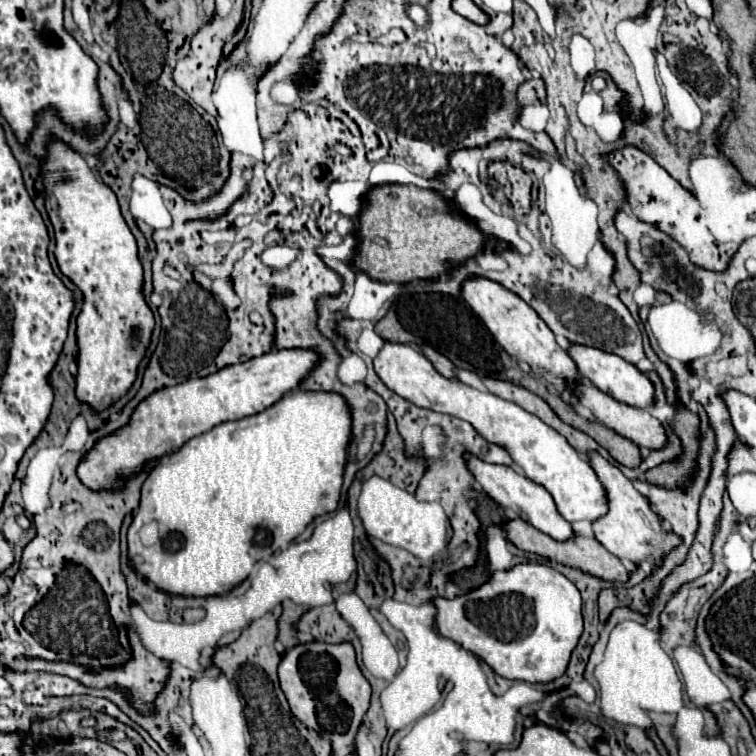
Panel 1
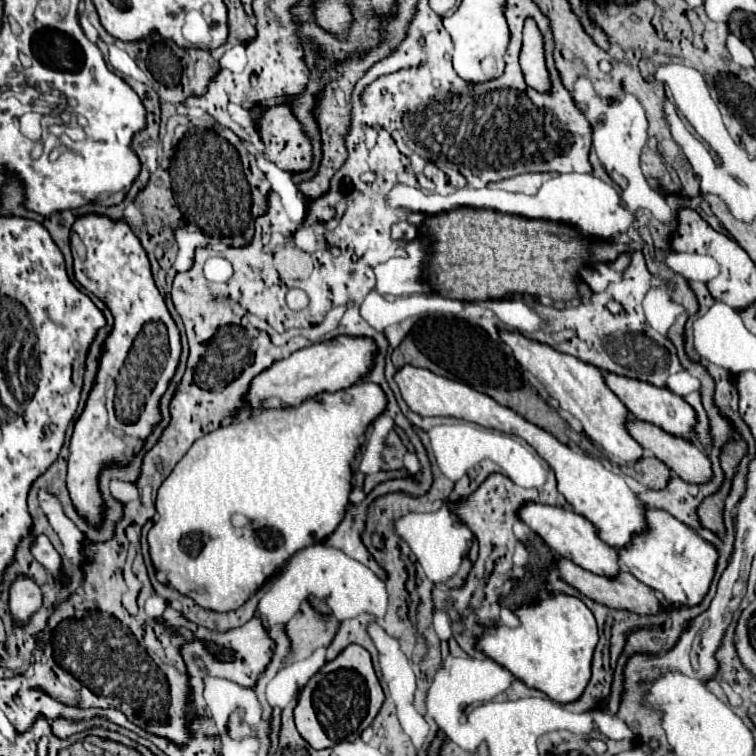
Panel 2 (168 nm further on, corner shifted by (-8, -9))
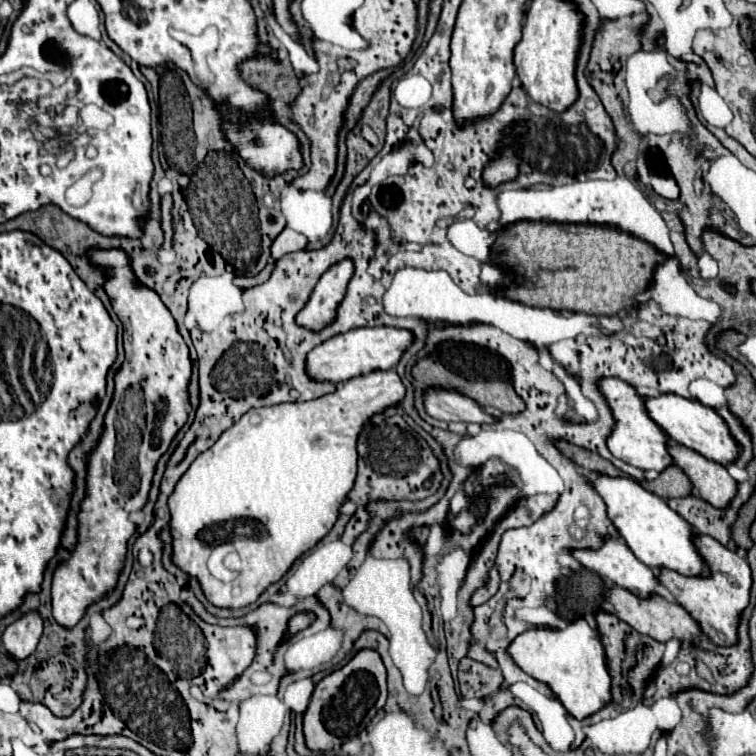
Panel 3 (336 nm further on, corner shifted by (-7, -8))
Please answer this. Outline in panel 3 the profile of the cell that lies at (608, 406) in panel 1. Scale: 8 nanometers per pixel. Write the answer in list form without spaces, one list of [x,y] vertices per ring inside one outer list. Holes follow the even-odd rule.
[[[669,443],[667,451],[673,457],[675,465],[681,467],[683,473],[691,479],[693,489],[707,503],[711,503],[713,507],[725,507],[731,501],[731,497],[735,495],[737,483],[723,465],[679,443]]]

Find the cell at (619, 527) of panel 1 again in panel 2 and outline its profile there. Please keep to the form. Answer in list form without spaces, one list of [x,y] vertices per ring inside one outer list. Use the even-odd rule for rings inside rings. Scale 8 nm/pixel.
[[[648,508],[646,520],[648,530],[644,534],[634,536],[628,548],[618,550],[622,568],[628,570],[646,586],[650,586],[652,590],[660,592],[664,600],[668,600],[670,604],[678,606],[700,604],[710,590],[718,562],[718,550],[702,536],[698,536],[690,526],[676,520],[672,514],[664,510]]]

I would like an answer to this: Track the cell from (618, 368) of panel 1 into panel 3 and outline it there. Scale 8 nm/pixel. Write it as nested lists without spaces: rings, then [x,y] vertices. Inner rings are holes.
[[[663,393],[659,397],[645,397],[643,403],[645,403],[645,411],[649,413],[649,417],[679,445],[695,449],[703,457],[713,459],[723,465],[729,465],[731,461],[735,461],[739,449],[737,449],[735,441],[731,439],[725,421],[711,407],[705,407],[699,401],[685,399],[685,397],[679,397],[673,393]]]

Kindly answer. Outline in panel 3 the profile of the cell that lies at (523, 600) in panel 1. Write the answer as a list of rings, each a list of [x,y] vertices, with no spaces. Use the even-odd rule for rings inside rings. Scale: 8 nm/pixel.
[[[585,617],[573,619],[565,629],[527,629],[509,643],[507,653],[527,675],[545,683],[561,701],[561,705],[579,721],[611,701],[611,679],[605,667],[603,645],[597,641],[595,629]]]

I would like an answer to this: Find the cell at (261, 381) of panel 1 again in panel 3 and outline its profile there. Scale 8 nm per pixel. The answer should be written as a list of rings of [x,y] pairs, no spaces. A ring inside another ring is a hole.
[[[361,327],[343,335],[335,335],[307,353],[305,373],[313,381],[329,381],[333,385],[345,383],[353,377],[373,373],[377,369],[387,371],[399,363],[401,353],[411,345],[411,333],[395,327]]]

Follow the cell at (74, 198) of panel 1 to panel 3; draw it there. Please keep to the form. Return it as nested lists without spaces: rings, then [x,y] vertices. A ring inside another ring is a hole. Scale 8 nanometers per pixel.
[[[121,247],[89,249],[87,259],[93,267],[105,271],[103,289],[123,323],[125,363],[115,377],[115,395],[103,419],[101,439],[87,455],[87,493],[77,513],[77,545],[71,557],[53,571],[53,617],[63,627],[73,627],[89,603],[113,589],[123,567],[127,541],[135,531],[129,513],[145,505],[157,459],[169,449],[189,413],[187,383],[191,359],[171,311],[157,293],[137,281],[131,257]]]

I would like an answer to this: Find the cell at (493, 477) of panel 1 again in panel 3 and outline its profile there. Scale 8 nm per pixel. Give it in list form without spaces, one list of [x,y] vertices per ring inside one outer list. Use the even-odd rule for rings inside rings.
[[[603,537],[603,545],[599,549],[571,549],[571,555],[573,555],[575,561],[579,561],[589,571],[601,575],[605,581],[611,581],[611,583],[635,593],[637,597],[649,597],[651,593],[655,593],[655,587],[657,587],[655,571],[651,567],[643,565],[627,549],[627,545],[621,539],[617,539],[617,537]]]

